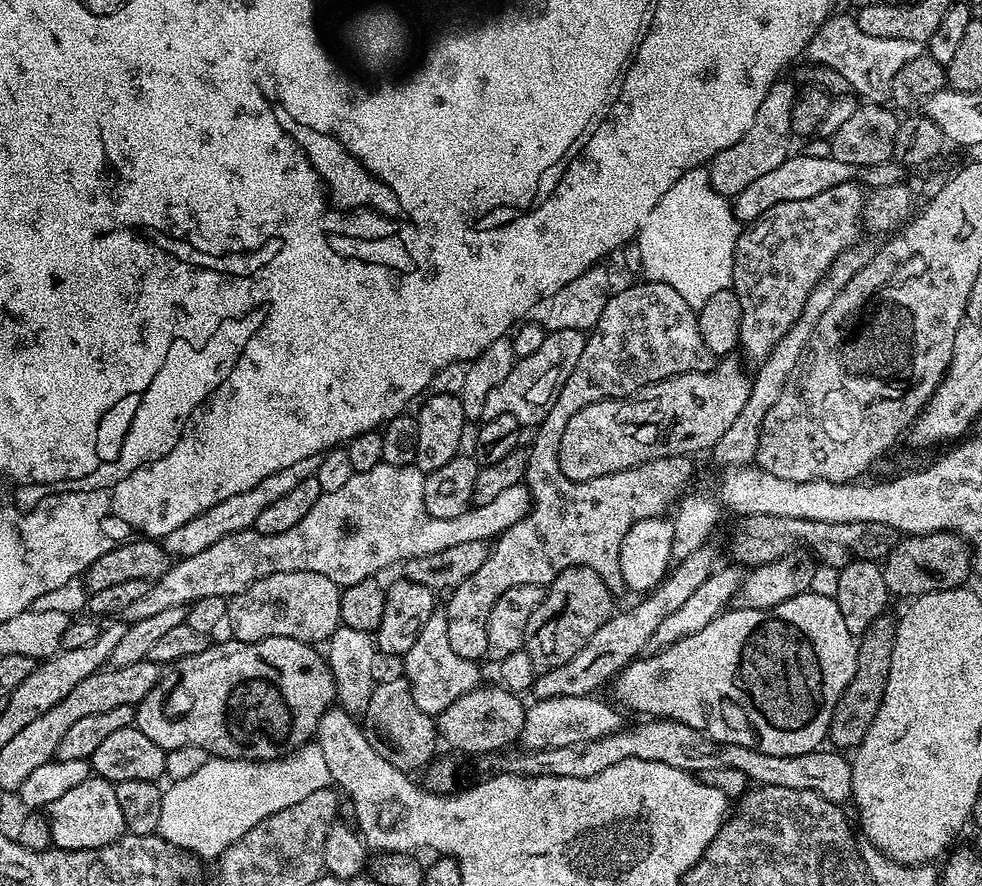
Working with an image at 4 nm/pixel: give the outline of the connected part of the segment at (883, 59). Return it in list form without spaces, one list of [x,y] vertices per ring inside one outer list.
[[[833,14],[825,20],[821,28],[816,30],[814,38],[808,43],[807,59],[811,63],[830,70],[838,70],[842,78],[846,78],[849,89],[857,97],[870,104],[889,103],[894,74],[906,66],[906,62],[922,55],[922,45],[902,38],[873,38],[870,34],[862,34],[858,28],[855,15],[839,16]]]

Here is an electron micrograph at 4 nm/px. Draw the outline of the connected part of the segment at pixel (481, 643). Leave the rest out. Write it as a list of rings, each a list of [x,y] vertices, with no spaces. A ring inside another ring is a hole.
[[[657,280],[643,283],[632,284],[620,293],[617,291],[609,295],[606,310],[602,310],[602,318],[598,318],[598,322],[587,333],[582,358],[578,358],[574,374],[570,374],[570,378],[566,378],[558,390],[546,418],[535,425],[536,437],[532,440],[532,448],[527,449],[528,469],[523,478],[523,483],[527,484],[532,494],[532,509],[526,518],[522,518],[522,522],[514,522],[510,530],[496,537],[489,547],[486,562],[482,562],[482,566],[478,566],[478,570],[474,570],[466,582],[451,589],[447,597],[446,630],[450,634],[450,646],[458,658],[480,662],[487,657],[486,626],[490,610],[494,610],[494,602],[498,602],[498,598],[502,598],[502,594],[514,586],[547,586],[554,578],[558,578],[558,574],[562,574],[562,570],[589,568],[600,575],[609,590],[614,594],[619,593],[619,588],[625,587],[622,570],[619,569],[619,551],[627,531],[636,520],[667,517],[677,501],[685,495],[684,487],[692,476],[692,464],[688,456],[665,456],[663,460],[649,460],[626,472],[613,472],[610,476],[599,476],[593,480],[571,480],[566,478],[560,468],[562,434],[566,430],[566,422],[570,422],[578,410],[586,410],[586,406],[599,400],[623,400],[643,392],[648,385],[657,384],[659,380],[668,380],[687,372],[706,372],[713,367],[712,351],[706,342],[702,342],[702,334],[698,330],[697,309],[691,308],[687,298],[668,284]]]

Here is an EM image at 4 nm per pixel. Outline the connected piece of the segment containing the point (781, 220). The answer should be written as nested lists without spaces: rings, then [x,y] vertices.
[[[859,183],[830,186],[830,190],[802,202],[778,202],[759,220],[749,223],[736,239],[736,259],[732,266],[732,288],[742,302],[742,330],[739,351],[745,361],[761,362],[777,351],[776,343],[795,326],[816,288],[816,283],[832,268],[832,263],[855,242],[862,229],[866,192]]]

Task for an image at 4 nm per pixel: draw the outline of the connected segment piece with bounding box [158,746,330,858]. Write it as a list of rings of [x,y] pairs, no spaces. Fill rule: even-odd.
[[[318,746],[295,749],[291,756],[283,756],[280,760],[227,760],[218,756],[205,761],[189,776],[163,789],[162,818],[158,829],[158,835],[163,840],[201,858],[223,856],[231,844],[254,830],[258,822],[270,818],[270,814],[278,814],[278,810],[286,810],[286,806],[294,806],[294,802],[302,802],[302,798],[310,798],[314,790],[325,787],[330,780]]]

